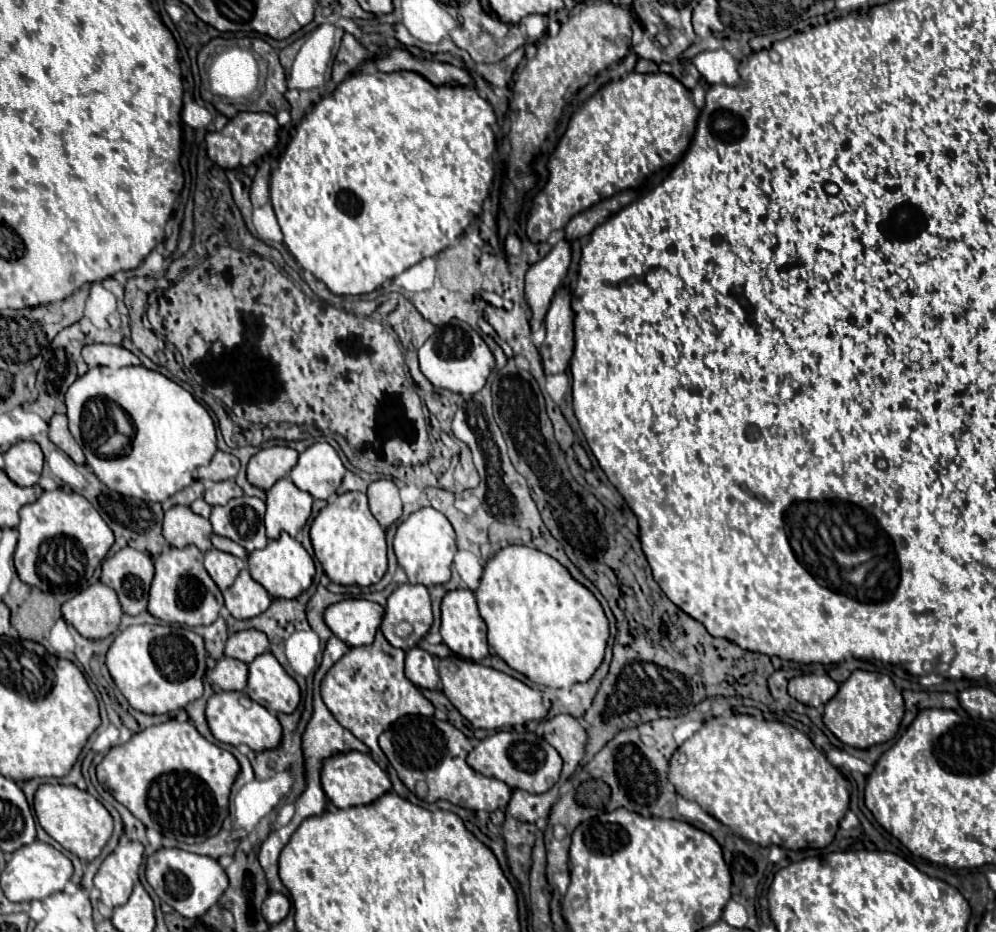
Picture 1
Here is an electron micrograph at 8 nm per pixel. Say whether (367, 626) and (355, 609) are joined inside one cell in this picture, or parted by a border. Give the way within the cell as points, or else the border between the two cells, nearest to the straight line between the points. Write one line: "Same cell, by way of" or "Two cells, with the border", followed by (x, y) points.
Same cell, by way of (362, 618)

